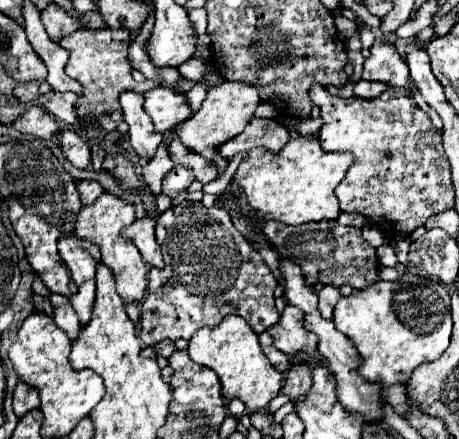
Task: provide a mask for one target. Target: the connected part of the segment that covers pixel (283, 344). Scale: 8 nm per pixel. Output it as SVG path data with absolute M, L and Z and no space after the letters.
M287 305L279 323L273 325L267 333L275 339L275 347L283 351L289 359L295 355L313 357L317 353L317 335L303 327L305 313L293 305Z

